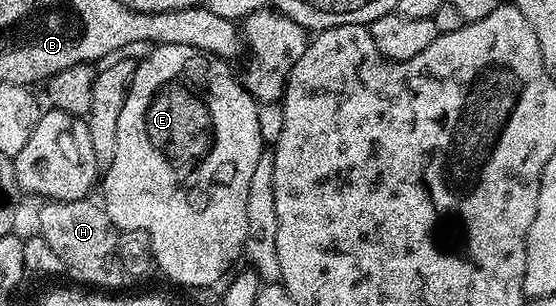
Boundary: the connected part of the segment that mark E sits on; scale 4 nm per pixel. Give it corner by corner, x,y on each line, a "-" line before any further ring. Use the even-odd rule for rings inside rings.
162,44
151,49
152,52
143,57
137,63
136,70
134,72
134,78
130,82
128,87
128,93
126,94
126,102
122,102
122,114
118,114
118,142
114,145
114,162
110,162
110,166
103,173
102,176
102,188
104,184
104,200
102,199
102,207
104,213
110,218
110,222
117,230
123,230
129,232
130,230
142,230
146,234
150,234
150,242
154,246
154,254
156,255
155,267
161,268
166,275
172,280
177,280
180,284
185,284
188,288
208,288
211,284
216,284
220,279
223,281
225,277
229,275
228,267
235,262
236,259
241,259
244,243
246,242
246,194
250,190
250,178
254,178
258,175
258,169
256,168
260,164
260,155
266,152
266,145
262,134
258,134
258,110
260,104
258,101
244,88
243,83
231,72
229,61
221,60
219,56
211,56
208,52
203,52
197,48
191,48
190,46
174,46
173,44

